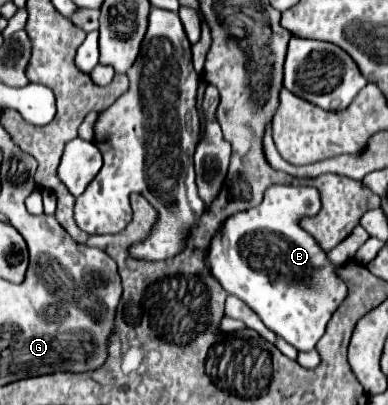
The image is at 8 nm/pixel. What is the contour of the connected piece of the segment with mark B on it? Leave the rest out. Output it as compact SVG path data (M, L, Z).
M275 185L265 191L265 199L255 209L237 213L225 221L221 231L213 237L209 249L209 263L213 275L219 279L223 289L229 295L239 297L247 303L253 313L281 339L291 343L297 351L313 351L331 315L337 311L339 303L345 301L347 285L339 277L341 265L329 263L327 251L299 227L299 219L316 215L321 209L319 193L313 187L293 187L293 185Z

